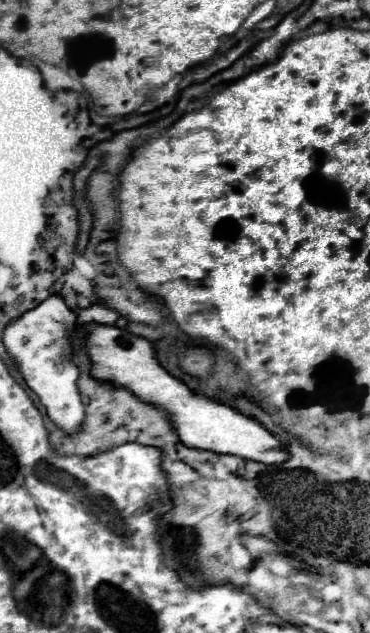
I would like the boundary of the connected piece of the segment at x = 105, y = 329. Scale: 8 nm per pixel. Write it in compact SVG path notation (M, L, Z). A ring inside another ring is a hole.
M101 324L87 326L87 332L89 332L87 352L93 362L91 374L97 380L123 386L133 394L137 394L137 398L165 408L185 446L211 450L217 454L235 454L261 464L283 464L283 460L289 460L291 454L287 452L287 448L259 420L241 414L219 400L207 398L189 388L183 380L171 376L159 364L155 346L147 338L129 334L127 330L115 326L101 326Z

